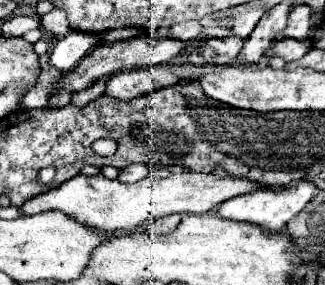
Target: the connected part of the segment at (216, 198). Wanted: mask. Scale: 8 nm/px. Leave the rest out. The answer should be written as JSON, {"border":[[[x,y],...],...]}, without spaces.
{"border":[[[196,172],[170,174],[168,178],[154,178],[154,174],[150,174],[134,184],[108,180],[102,174],[98,176],[78,174],[66,180],[64,184],[26,200],[20,206],[20,212],[24,216],[30,216],[48,210],[60,210],[66,216],[78,220],[80,224],[100,232],[130,232],[144,226],[146,220],[156,220],[168,214],[206,214],[218,208],[222,202],[240,194],[248,194],[252,190],[260,190],[260,186],[244,178],[232,178],[232,176],[218,178],[214,174],[196,174]]]}

